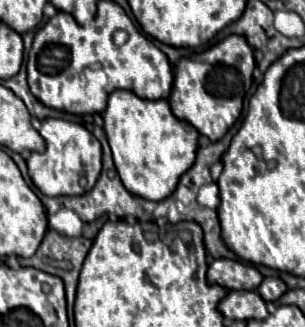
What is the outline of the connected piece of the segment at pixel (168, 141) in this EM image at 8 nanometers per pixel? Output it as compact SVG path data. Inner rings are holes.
M113 91L102 113L117 173L129 193L149 201L161 201L175 191L179 177L193 165L199 133L179 121L165 99L147 101L131 91Z

